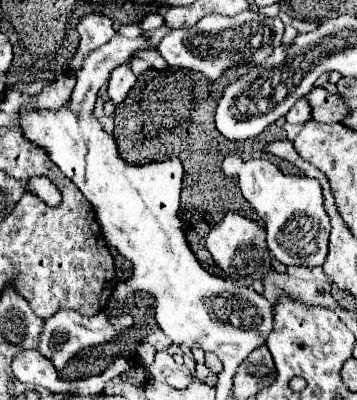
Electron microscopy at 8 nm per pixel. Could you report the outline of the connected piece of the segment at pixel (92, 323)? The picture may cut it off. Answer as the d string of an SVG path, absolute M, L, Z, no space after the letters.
M60 309L56 311L52 317L44 319L44 329L40 333L40 341L38 341L38 351L48 357L56 369L62 369L68 359L72 359L78 351L92 347L92 345L100 345L104 341L112 341L118 333L124 333L128 327L132 325L132 317L130 315L120 315L120 317L106 317L106 315L94 315L94 317L84 317L76 311L70 309Z

